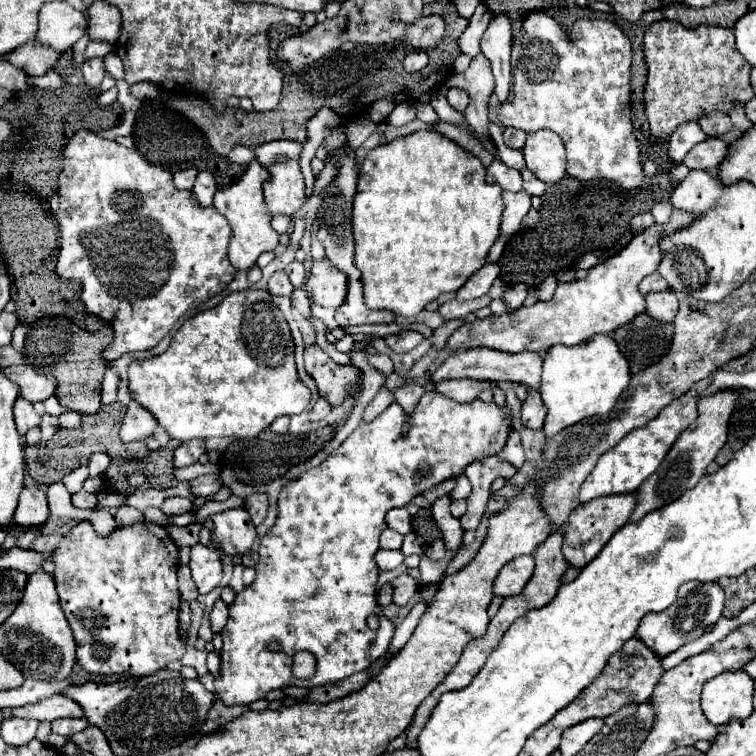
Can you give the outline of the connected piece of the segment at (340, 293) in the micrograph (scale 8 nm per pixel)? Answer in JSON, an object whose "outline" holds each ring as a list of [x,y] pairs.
{"outline":[[[313,260],[311,276],[307,280],[309,298],[325,308],[339,308],[347,298],[347,274],[331,260]]]}

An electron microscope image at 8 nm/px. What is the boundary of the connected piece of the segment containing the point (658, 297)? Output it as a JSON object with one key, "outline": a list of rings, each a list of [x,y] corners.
{"outline":[[[653,292],[647,294],[647,314],[659,322],[673,322],[675,314],[679,310],[679,302],[675,292]]]}

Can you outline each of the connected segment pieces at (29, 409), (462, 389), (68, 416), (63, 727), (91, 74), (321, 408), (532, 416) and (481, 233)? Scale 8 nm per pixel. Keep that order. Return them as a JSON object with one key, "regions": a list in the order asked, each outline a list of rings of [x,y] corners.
{"regions":[[[[21,396],[15,400],[13,414],[15,414],[15,424],[17,424],[17,430],[21,436],[25,436],[29,428],[39,426],[39,422],[41,422],[41,416],[33,410],[33,404],[23,400]]],[[[457,378],[457,380],[441,380],[439,384],[433,384],[437,392],[441,392],[447,398],[453,398],[457,402],[471,402],[479,396],[481,390],[489,388],[493,390],[491,382],[477,382],[471,378]]],[[[65,410],[61,416],[59,416],[59,426],[61,428],[77,428],[81,424],[81,414],[79,412],[71,412],[71,410]]],[[[61,718],[61,720],[55,720],[55,722],[53,722],[53,732],[69,738],[71,734],[81,732],[81,730],[87,728],[87,726],[89,726],[87,718]]],[[[91,58],[91,60],[85,60],[83,66],[81,66],[81,72],[83,72],[83,78],[85,78],[85,84],[91,86],[91,88],[99,88],[103,76],[105,76],[105,68],[103,68],[103,58]]],[[[319,398],[309,414],[311,414],[311,420],[323,420],[329,412],[331,412],[331,404],[327,404],[327,400]]],[[[533,390],[533,392],[529,394],[529,398],[523,402],[521,422],[523,422],[523,426],[527,426],[527,428],[541,430],[541,428],[543,428],[543,422],[545,422],[545,416],[547,416],[547,408],[545,408],[539,392]]],[[[433,130],[427,132],[415,132],[411,136],[393,140],[389,144],[373,148],[361,166],[359,180],[357,180],[357,194],[353,198],[353,238],[355,238],[355,258],[353,264],[361,270],[361,280],[363,280],[363,294],[365,294],[365,304],[403,304],[403,316],[417,316],[429,302],[437,300],[439,294],[443,292],[457,292],[485,262],[489,256],[491,246],[495,244],[499,236],[499,226],[501,226],[501,214],[503,214],[503,198],[501,198],[501,188],[497,184],[487,184],[485,182],[485,166],[481,160],[463,148],[455,146],[451,140],[439,136]]]]}

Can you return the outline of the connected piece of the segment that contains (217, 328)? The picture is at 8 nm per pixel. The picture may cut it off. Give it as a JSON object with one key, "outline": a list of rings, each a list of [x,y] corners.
{"outline":[[[249,288],[249,290],[241,290],[241,292],[233,292],[229,294],[217,308],[213,310],[205,310],[193,318],[189,318],[173,336],[171,346],[167,348],[167,352],[159,354],[157,358],[149,358],[149,360],[133,360],[129,366],[129,392],[133,396],[133,400],[137,400],[139,404],[143,404],[149,412],[155,414],[155,418],[159,420],[159,424],[165,428],[171,439],[177,439],[181,442],[187,442],[191,439],[206,439],[212,437],[233,437],[239,440],[251,440],[257,438],[267,426],[271,426],[271,422],[279,416],[293,416],[293,414],[301,414],[311,400],[311,392],[309,388],[299,380],[297,376],[297,368],[295,368],[295,342],[291,336],[291,330],[285,322],[285,316],[281,314],[281,310],[277,308],[277,304],[273,302],[271,294],[265,290],[257,290],[257,288]]]}

